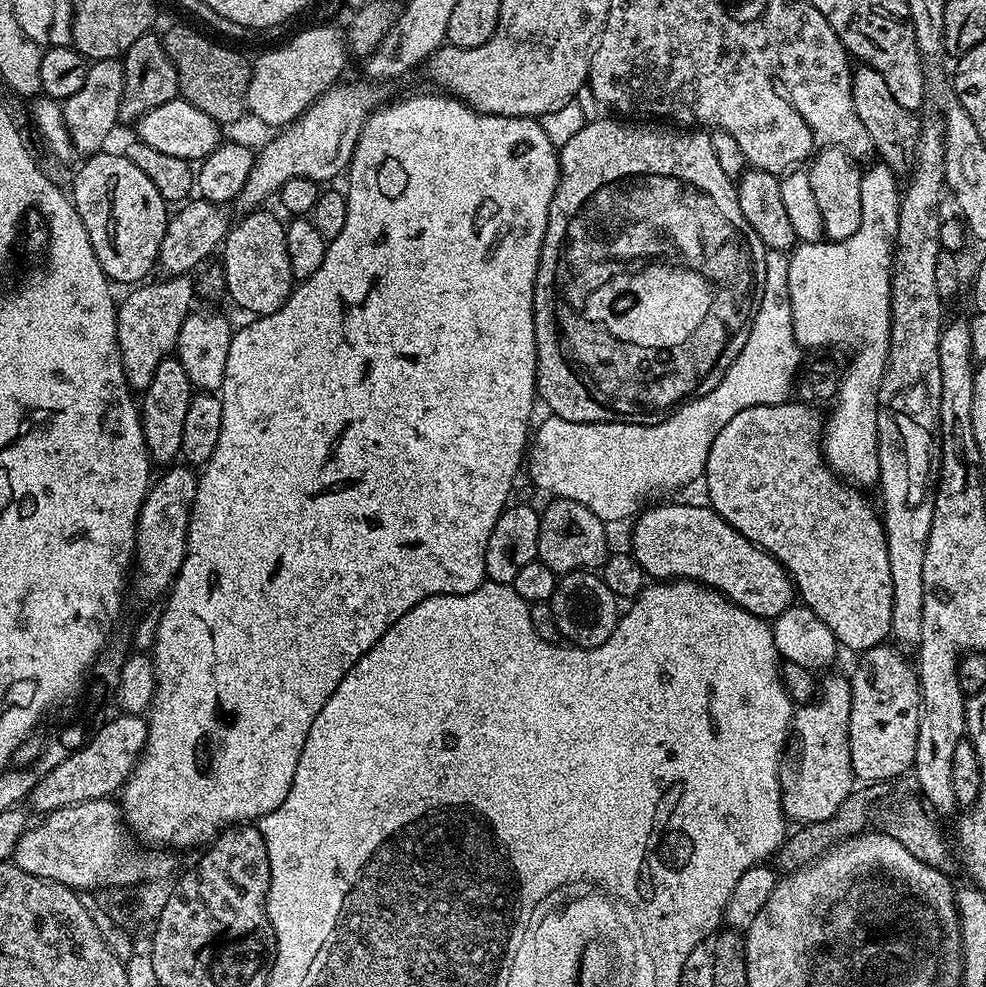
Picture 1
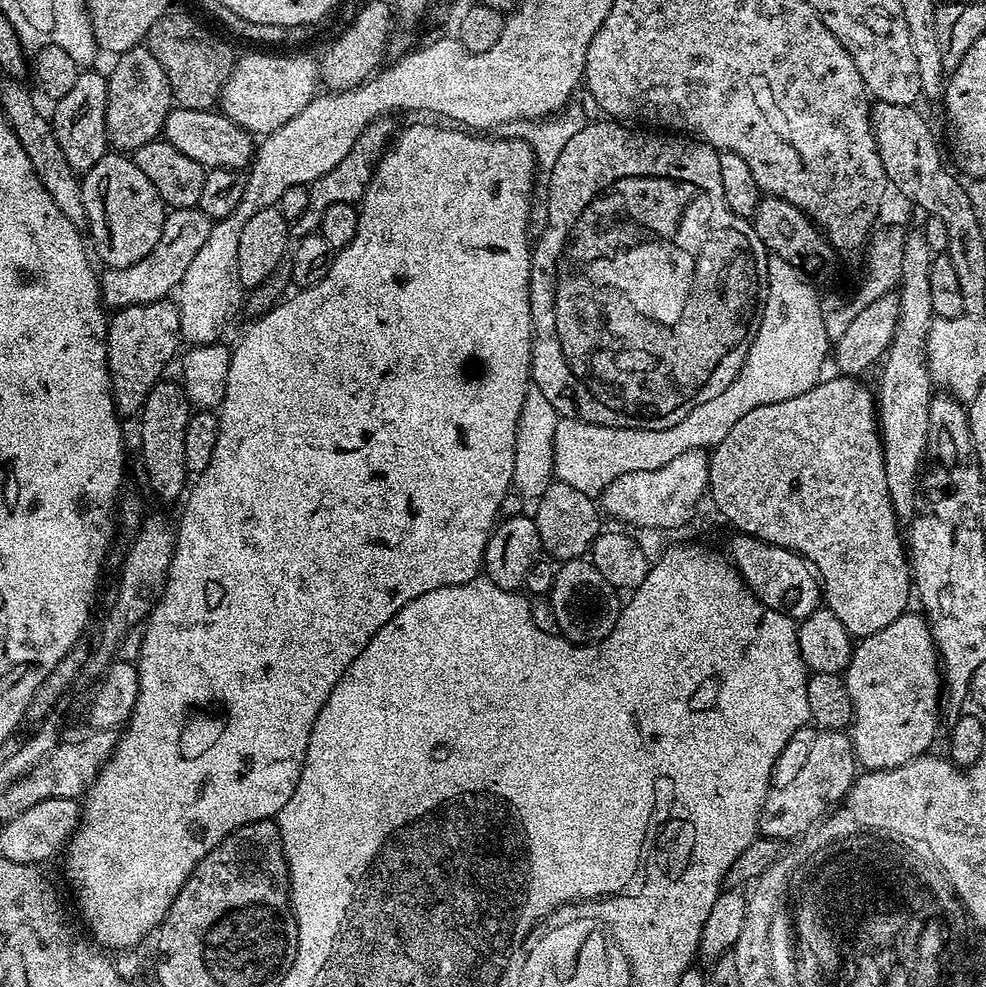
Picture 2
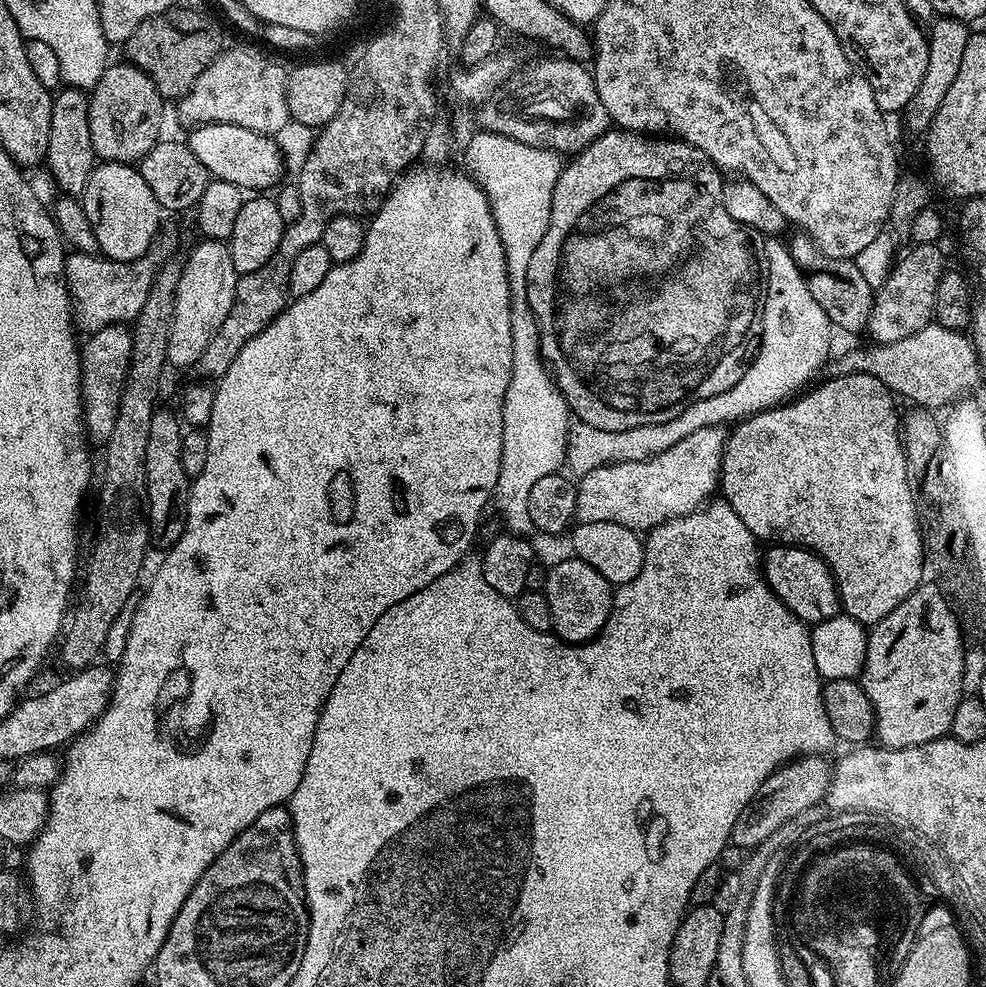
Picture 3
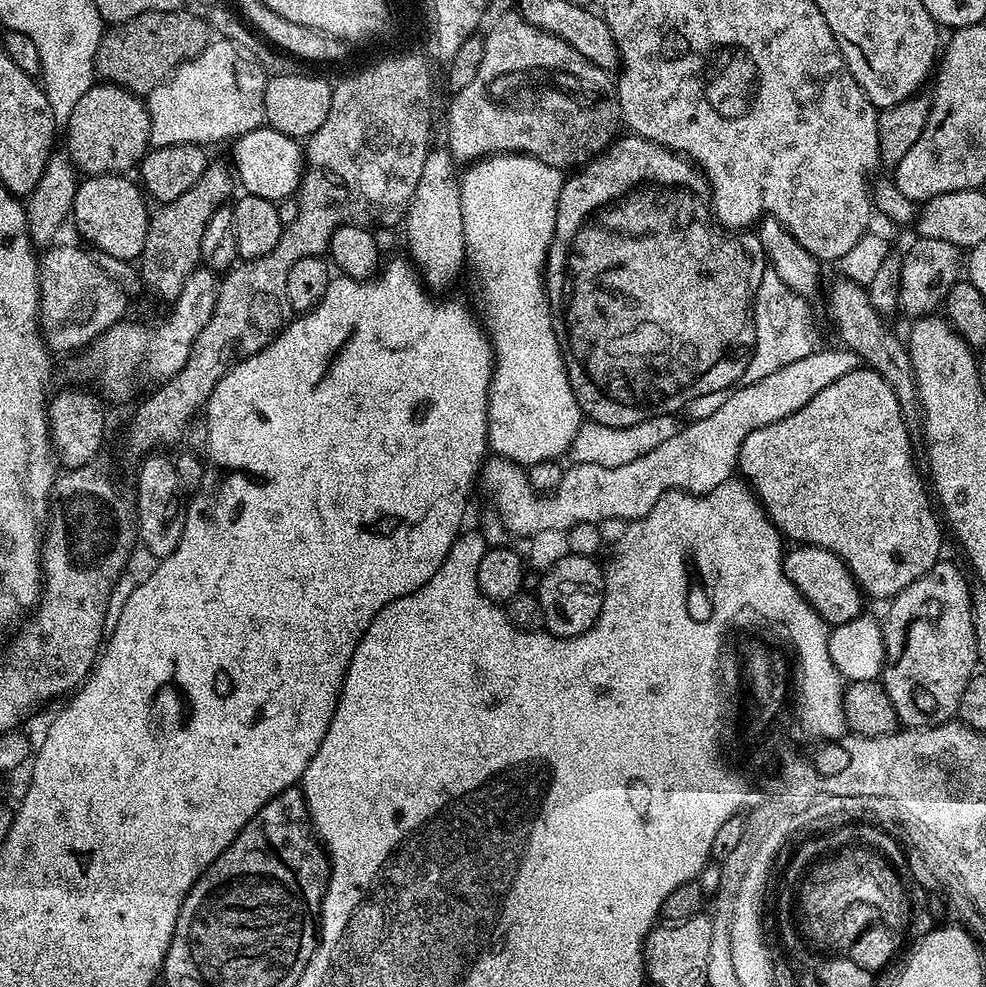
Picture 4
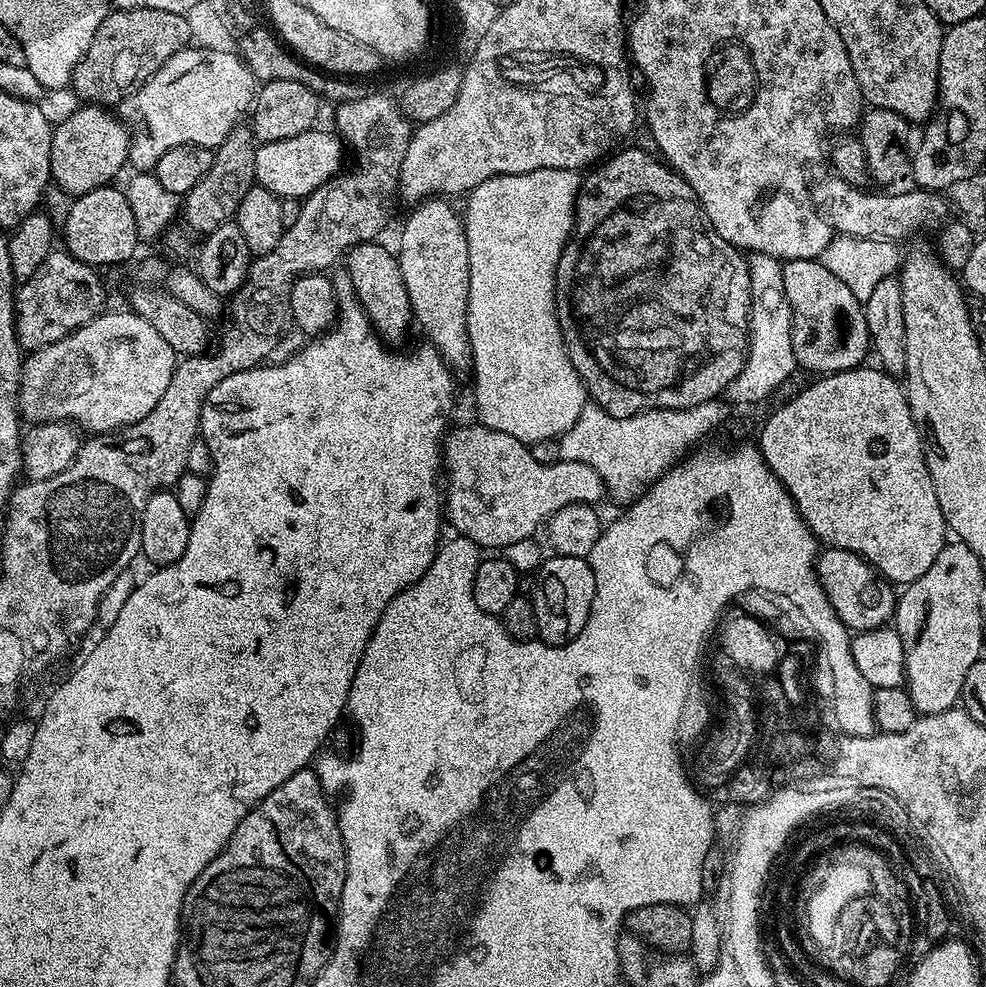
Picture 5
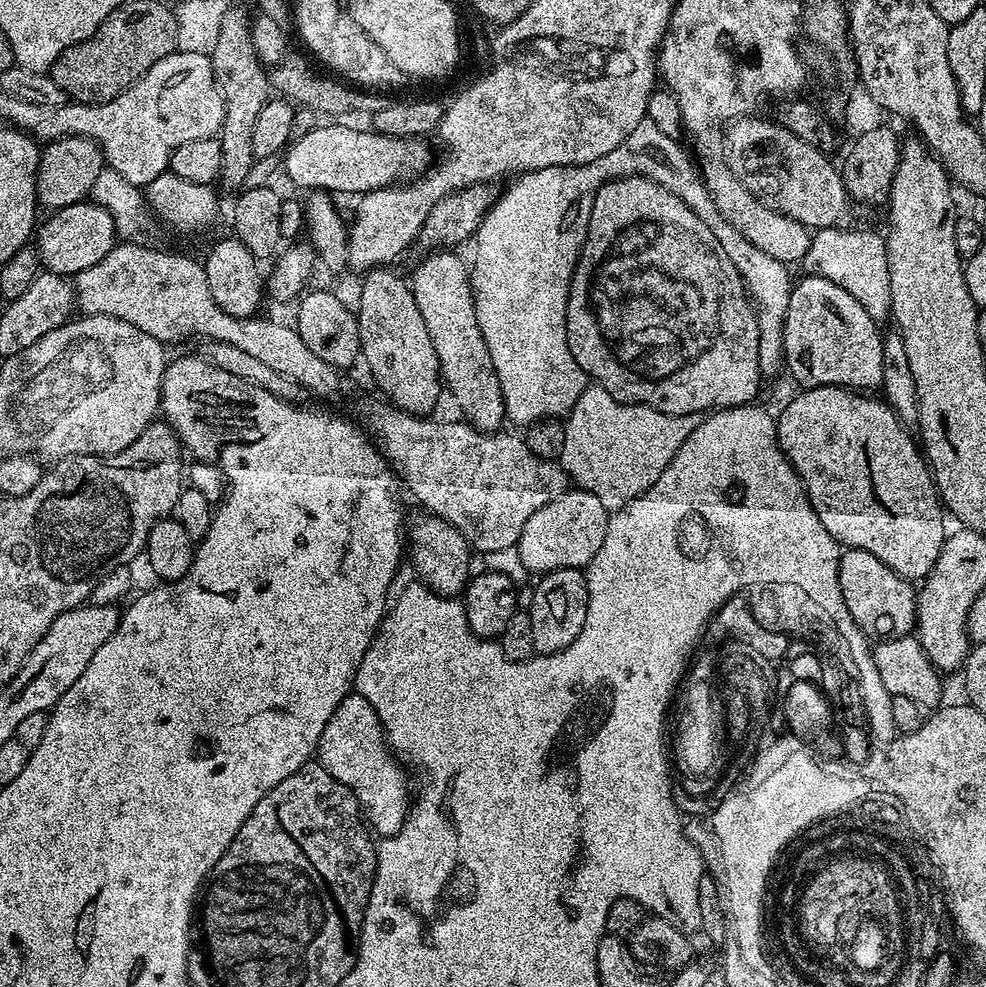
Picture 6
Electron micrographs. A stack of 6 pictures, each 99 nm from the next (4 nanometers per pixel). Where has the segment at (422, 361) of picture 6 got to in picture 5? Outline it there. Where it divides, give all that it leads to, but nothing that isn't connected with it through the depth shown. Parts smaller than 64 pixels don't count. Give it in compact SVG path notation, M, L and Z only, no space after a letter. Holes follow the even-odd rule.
M380 242L355 244L346 253L346 267L353 283L355 299L359 300L364 313L376 335L389 345L396 346L408 336L408 327L413 327L414 317L410 298L406 294L406 282L402 282L402 270L395 251L383 248Z

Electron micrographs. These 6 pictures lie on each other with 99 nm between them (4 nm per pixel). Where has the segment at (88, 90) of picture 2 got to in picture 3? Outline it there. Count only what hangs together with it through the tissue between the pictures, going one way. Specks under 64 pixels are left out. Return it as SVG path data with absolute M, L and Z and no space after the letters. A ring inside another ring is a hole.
M65 87L53 97L50 138L47 142L47 171L50 173L51 179L52 176L56 179L57 186L64 188L60 190L74 190L70 188L82 190L97 163L98 157L90 139L87 93L83 89Z

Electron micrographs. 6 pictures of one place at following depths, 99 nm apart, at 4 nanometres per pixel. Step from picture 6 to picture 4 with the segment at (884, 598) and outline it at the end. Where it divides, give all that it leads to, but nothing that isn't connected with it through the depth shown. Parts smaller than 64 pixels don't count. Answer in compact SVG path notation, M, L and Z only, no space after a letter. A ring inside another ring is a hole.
M813 544L796 546L793 549L793 552L791 549L784 558L786 578L794 582L802 598L806 598L806 602L814 606L814 610L827 624L835 626L842 622L850 622L856 616L861 615L863 608L860 607L866 603L866 600L860 591L859 584L842 562L842 558L838 558L830 550Z

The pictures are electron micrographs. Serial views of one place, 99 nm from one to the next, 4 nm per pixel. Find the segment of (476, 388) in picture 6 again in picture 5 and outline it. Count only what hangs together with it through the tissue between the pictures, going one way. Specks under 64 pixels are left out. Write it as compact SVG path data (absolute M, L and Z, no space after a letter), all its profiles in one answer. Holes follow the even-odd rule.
M425 198L415 205L400 232L398 259L402 270L402 282L406 282L406 294L410 298L415 323L425 332L427 343L436 349L441 360L453 370L467 369L472 363L472 347L466 326L468 291L470 290L470 258L464 233L464 222L459 211L451 208L444 198Z

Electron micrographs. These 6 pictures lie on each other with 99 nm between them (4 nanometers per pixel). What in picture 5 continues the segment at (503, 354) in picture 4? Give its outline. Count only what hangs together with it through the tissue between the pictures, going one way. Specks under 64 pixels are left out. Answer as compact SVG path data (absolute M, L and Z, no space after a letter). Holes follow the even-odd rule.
M555 168L554 170L534 170L526 174L513 176L495 176L467 193L468 205L462 208L464 233L468 243L470 258L470 290L468 291L468 313L466 326L472 347L471 371L476 371L476 412L479 423L485 428L510 434L510 438L518 438L526 445L534 445L543 440L553 439L552 428L563 430L578 422L578 414L582 407L580 396L584 392L584 383L580 380L578 370L574 370L574 362L570 362L570 354L564 345L564 335L560 329L560 320L556 316L556 267L562 258L564 248L574 231L576 222L576 197L580 195L582 176L574 168Z

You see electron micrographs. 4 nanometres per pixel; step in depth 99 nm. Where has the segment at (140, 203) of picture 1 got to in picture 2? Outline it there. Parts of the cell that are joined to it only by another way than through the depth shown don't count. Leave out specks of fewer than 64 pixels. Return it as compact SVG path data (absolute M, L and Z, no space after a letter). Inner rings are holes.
M124 154L105 155L98 166L83 173L81 190L88 219L86 228L92 231L91 247L101 265L110 268L134 266L134 262L146 258L146 254L154 250L154 242L158 242L162 234L166 205L161 202L158 190L150 186L150 178L138 170L131 158Z

